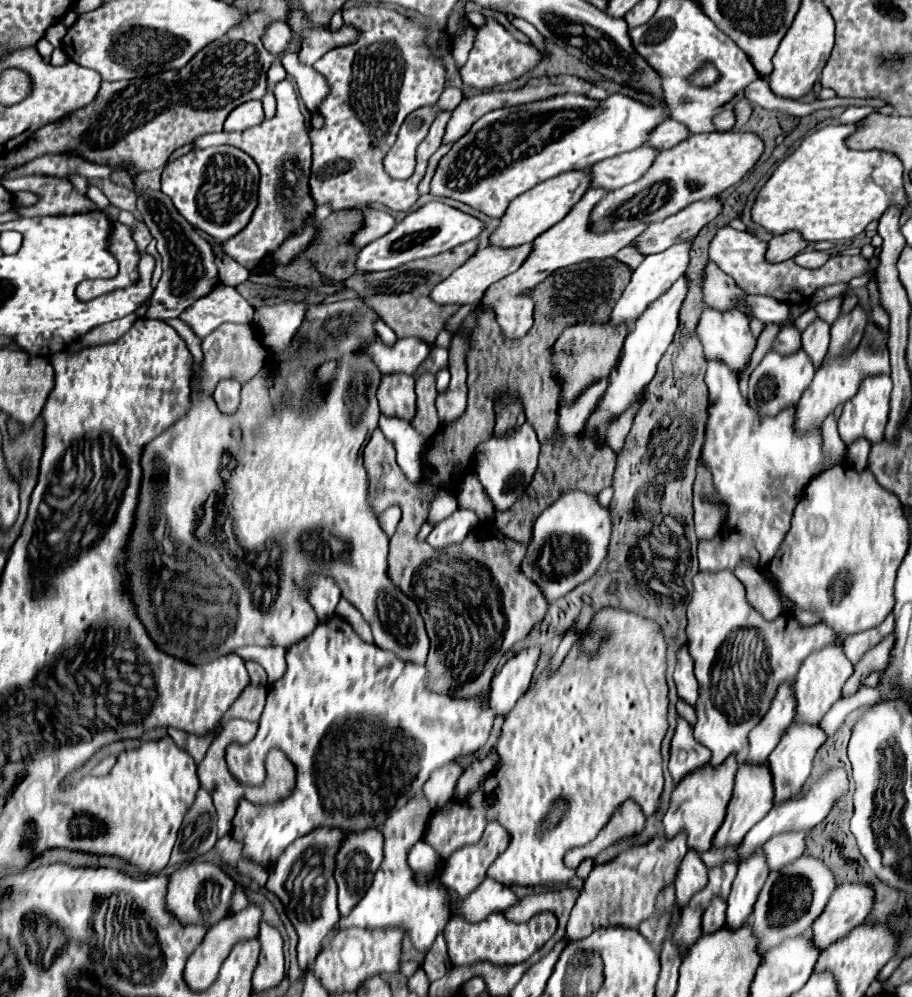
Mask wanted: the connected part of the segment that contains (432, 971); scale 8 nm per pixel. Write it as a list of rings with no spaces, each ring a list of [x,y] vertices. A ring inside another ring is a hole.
[[[438,934],[438,938],[432,944],[432,948],[426,952],[426,958],[424,958],[421,967],[428,979],[432,979],[432,981],[442,978],[452,968],[448,952],[446,952],[444,934]]]

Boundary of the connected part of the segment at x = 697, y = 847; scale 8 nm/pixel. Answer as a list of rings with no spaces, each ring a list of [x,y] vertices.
[[[728,756],[718,768],[702,768],[698,776],[688,776],[678,784],[672,792],[670,808],[664,816],[664,836],[672,840],[680,832],[688,836],[688,848],[694,852],[706,852],[712,848],[712,838],[718,832],[718,828],[724,822],[726,816],[726,806],[732,798],[732,788],[734,788],[734,772],[736,772],[736,756]]]

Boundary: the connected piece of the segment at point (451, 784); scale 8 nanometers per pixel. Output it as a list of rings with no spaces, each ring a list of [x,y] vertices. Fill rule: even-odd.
[[[450,762],[428,778],[428,782],[424,784],[424,796],[426,796],[426,800],[430,800],[432,810],[442,808],[446,802],[450,802],[454,798],[454,788],[456,788],[456,782],[462,776],[462,772],[464,772],[464,768],[458,762]]]

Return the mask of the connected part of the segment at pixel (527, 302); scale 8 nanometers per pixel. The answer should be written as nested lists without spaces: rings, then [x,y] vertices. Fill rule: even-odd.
[[[590,188],[582,196],[582,200],[556,226],[552,226],[550,230],[546,230],[544,234],[540,234],[534,240],[534,252],[528,256],[526,264],[522,264],[522,268],[518,268],[518,272],[498,280],[496,284],[492,284],[486,290],[486,296],[482,302],[488,304],[490,308],[494,308],[496,320],[498,320],[498,324],[506,336],[522,338],[522,336],[526,336],[526,332],[530,330],[530,326],[534,322],[534,302],[528,296],[518,296],[518,294],[534,288],[546,276],[550,276],[550,272],[554,272],[558,268],[578,264],[584,260],[592,260],[592,258],[614,256],[618,250],[632,244],[634,238],[638,238],[646,230],[646,224],[642,224],[642,226],[632,226],[626,230],[610,230],[610,232],[602,232],[602,234],[592,232],[590,230],[590,212],[604,196],[606,196],[604,188]]]

